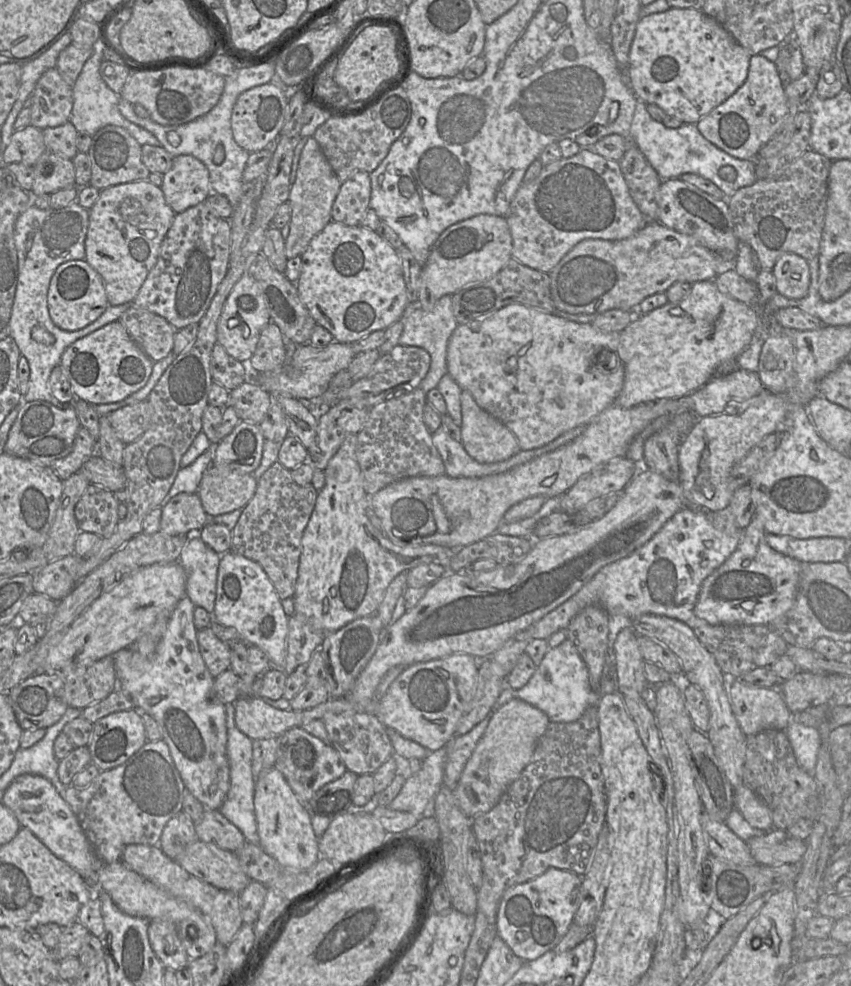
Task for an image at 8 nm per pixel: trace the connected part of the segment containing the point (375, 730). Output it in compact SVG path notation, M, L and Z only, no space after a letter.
M371 713L333 714L322 719L330 744L339 753L347 770L356 775L373 775L393 754L393 746L386 733L386 727Z

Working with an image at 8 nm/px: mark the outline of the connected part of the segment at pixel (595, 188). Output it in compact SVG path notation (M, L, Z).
M581 149L576 155L564 158L547 165L544 167L540 175L529 183L522 183L516 192L507 216L505 217L510 229L510 233L513 240L512 257L519 261L520 263L529 266L531 268L537 269L549 273L560 261L561 259L579 242L585 239L603 239L603 240L622 240L629 238L630 236L637 233L641 228L643 228L648 221L642 214L636 203L634 202L628 185L625 181L623 173L621 171L618 161L609 160L605 157L592 152L589 149Z

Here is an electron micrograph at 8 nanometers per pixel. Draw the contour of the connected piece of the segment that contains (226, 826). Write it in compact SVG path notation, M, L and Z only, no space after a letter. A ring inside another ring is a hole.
M205 810L202 819L195 823L197 838L205 843L237 852L246 843L242 832L218 810Z

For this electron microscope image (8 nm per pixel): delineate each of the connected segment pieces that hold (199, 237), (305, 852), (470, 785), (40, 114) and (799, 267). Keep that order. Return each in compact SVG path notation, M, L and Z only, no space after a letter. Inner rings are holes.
M207 202L199 203L176 214L161 243L156 264L150 270L132 304L165 318L177 330L200 322L228 271L230 243L230 219L215 215Z
M275 767L263 772L256 780L254 793L254 807L257 822L257 831L260 838L261 848L281 865L287 868L307 870L319 860L318 838L312 824L311 815L305 804L296 797L284 776Z
M512 699L497 710L466 763L457 787L452 791L457 805L467 817L473 819L479 814L487 813L499 802L506 789L530 762L537 742L544 734L549 722L544 712L520 699Z
M56 67L44 72L31 94L30 124L43 130L69 122L73 108L72 88Z
M784 253L773 269L776 291L789 299L802 299L809 290L810 271L808 261L794 253Z

